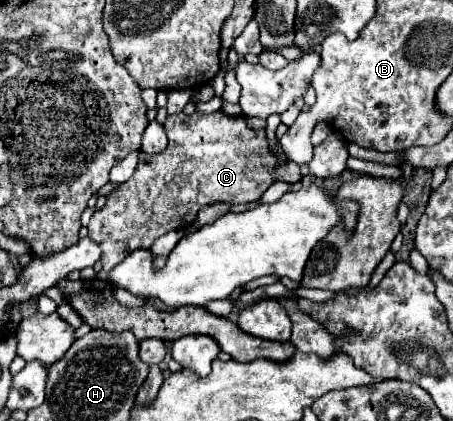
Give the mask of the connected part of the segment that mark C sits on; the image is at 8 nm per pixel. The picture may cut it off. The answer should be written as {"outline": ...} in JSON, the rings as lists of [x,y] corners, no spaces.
{"outline":[[[222,111],[210,113],[210,115],[168,115],[164,123],[166,135],[168,135],[168,147],[158,155],[146,155],[140,153],[138,167],[134,175],[118,185],[108,197],[104,209],[96,211],[88,223],[90,239],[96,241],[102,247],[102,271],[98,273],[98,279],[108,281],[108,273],[114,265],[122,263],[126,255],[130,255],[136,249],[150,249],[150,245],[166,235],[168,231],[182,229],[196,221],[196,215],[202,207],[212,203],[252,203],[258,201],[260,195],[274,183],[272,173],[280,161],[270,153],[268,141],[264,135],[264,129],[252,129],[248,125],[248,117],[228,117]]]}

